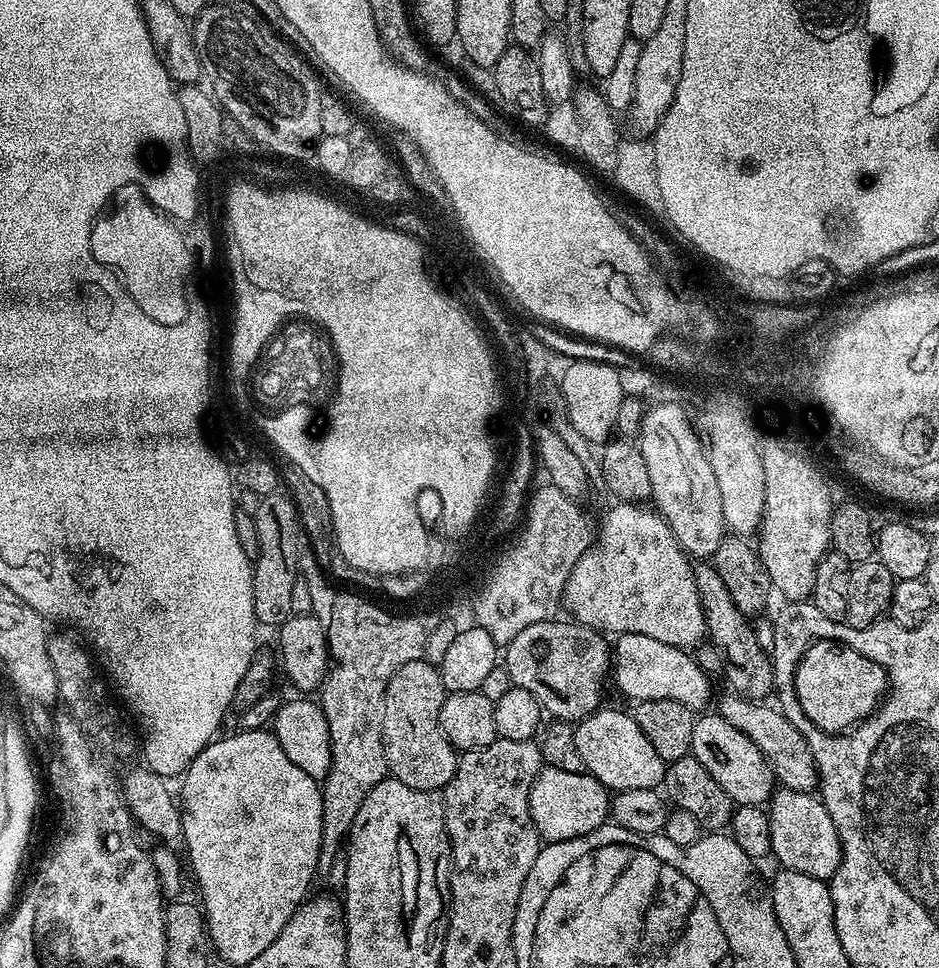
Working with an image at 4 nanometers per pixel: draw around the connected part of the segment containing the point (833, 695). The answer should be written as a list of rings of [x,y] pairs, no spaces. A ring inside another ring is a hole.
[[[834,640],[813,641],[796,667],[796,701],[806,714],[806,718],[824,732],[843,734],[861,724],[880,707],[889,688],[886,670],[882,666],[878,666],[878,662],[874,662],[870,658],[858,654],[858,650]]]

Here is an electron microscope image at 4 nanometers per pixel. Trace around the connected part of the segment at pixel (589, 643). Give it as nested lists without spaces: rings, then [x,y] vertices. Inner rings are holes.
[[[573,620],[558,621],[536,622],[520,631],[503,649],[502,667],[515,687],[530,690],[538,698],[549,717],[579,722],[605,703],[604,683],[610,680],[612,648],[607,637],[595,628]]]

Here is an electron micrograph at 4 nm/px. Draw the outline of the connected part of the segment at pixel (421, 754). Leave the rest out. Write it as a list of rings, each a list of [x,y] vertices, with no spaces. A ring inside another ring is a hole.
[[[425,659],[406,662],[386,686],[382,714],[384,757],[395,780],[414,786],[414,790],[443,790],[450,778],[454,778],[458,753],[440,729],[440,711],[445,695],[439,667]]]

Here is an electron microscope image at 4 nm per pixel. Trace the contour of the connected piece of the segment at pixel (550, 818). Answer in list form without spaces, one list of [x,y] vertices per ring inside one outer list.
[[[541,767],[530,790],[530,814],[541,841],[569,840],[590,834],[610,820],[610,792],[587,772]]]

